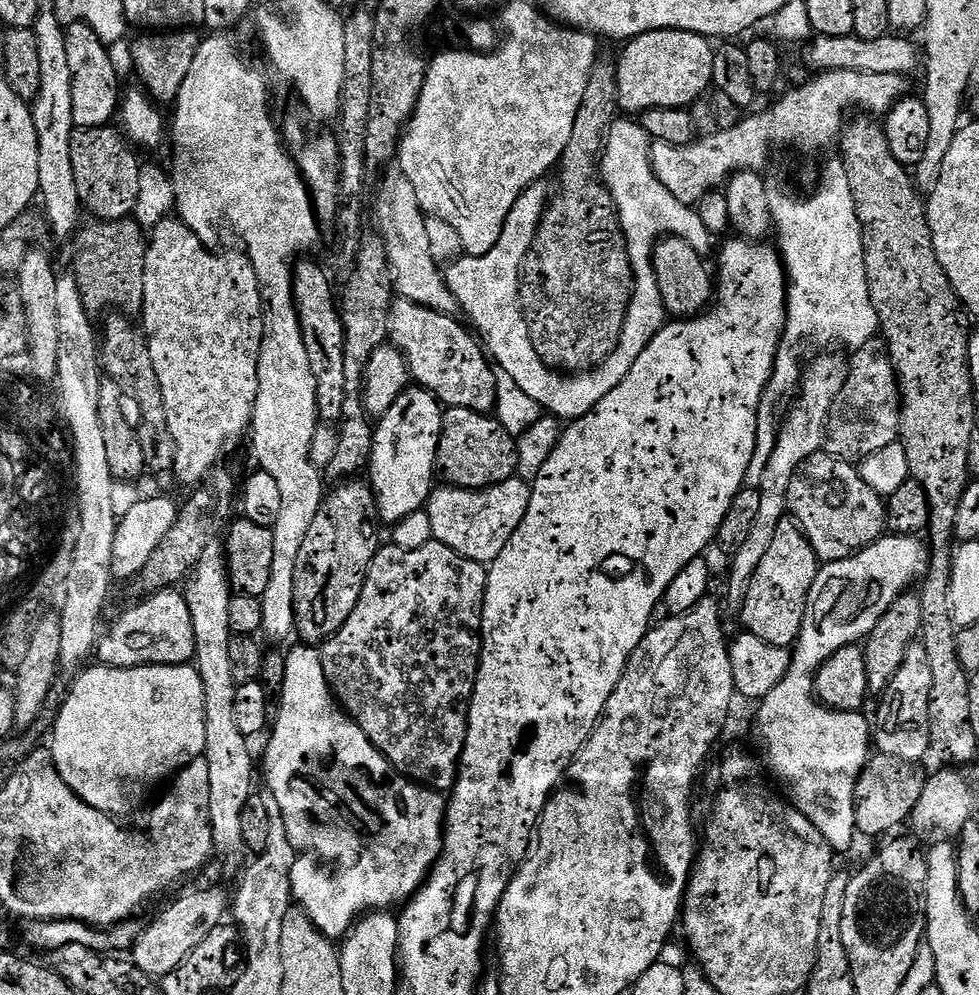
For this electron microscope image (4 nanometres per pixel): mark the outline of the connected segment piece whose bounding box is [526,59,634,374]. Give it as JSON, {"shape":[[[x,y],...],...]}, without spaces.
{"shape":[[[601,59],[592,70],[586,94],[582,94],[578,118],[574,120],[574,134],[558,165],[560,193],[557,196],[555,193],[544,219],[540,221],[536,241],[530,249],[532,285],[529,288],[527,285],[526,288],[528,332],[536,343],[536,349],[551,367],[567,370],[572,374],[595,368],[616,349],[632,301],[632,259],[628,256],[624,227],[620,225],[616,203],[613,202],[608,187],[600,179],[604,140],[618,119],[619,84],[616,75],[617,65],[612,60]]]}

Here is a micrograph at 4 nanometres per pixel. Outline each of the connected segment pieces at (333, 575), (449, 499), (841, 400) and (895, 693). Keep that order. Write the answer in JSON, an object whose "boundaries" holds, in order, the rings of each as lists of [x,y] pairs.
{"boundaries":[[[[352,478],[337,483],[340,485],[325,495],[318,514],[314,514],[314,522],[310,522],[310,530],[306,530],[306,542],[302,542],[298,566],[294,570],[295,631],[298,636],[300,632],[304,639],[301,641],[330,639],[346,618],[354,614],[354,606],[358,606],[358,598],[362,594],[364,576],[382,547],[382,521],[376,508],[376,493],[362,481]]],[[[513,478],[492,488],[473,490],[455,486],[433,487],[426,511],[432,526],[432,539],[458,555],[488,566],[506,550],[506,542],[518,530],[530,506],[532,489],[524,478]]],[[[875,343],[855,349],[848,365],[846,386],[836,395],[828,415],[823,451],[839,460],[859,462],[874,450],[897,443],[900,435],[900,382],[887,351],[876,349]]],[[[917,642],[906,650],[906,662],[898,666],[898,674],[889,682],[887,690],[882,693],[884,700],[880,704],[880,713],[874,716],[874,748],[881,756],[893,756],[899,760],[920,762],[924,755],[929,755],[932,743],[930,742],[930,658],[923,643]]]]}

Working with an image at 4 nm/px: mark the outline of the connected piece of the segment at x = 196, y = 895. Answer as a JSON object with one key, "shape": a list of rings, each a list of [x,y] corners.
{"shape":[[[200,888],[197,892],[188,892],[180,896],[161,916],[152,920],[148,929],[137,935],[135,944],[130,949],[130,959],[138,968],[151,978],[163,978],[175,972],[178,966],[214,930],[225,923],[230,912],[230,896],[220,888]]]}

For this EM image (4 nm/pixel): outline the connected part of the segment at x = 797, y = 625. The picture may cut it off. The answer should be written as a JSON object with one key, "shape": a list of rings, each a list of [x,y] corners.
{"shape":[[[791,518],[778,522],[774,539],[770,541],[758,570],[754,570],[754,578],[750,578],[746,598],[739,609],[747,632],[762,638],[762,642],[770,646],[791,649],[800,639],[802,622],[808,609],[808,595],[821,567],[821,561],[817,560],[816,552],[799,524]]]}

